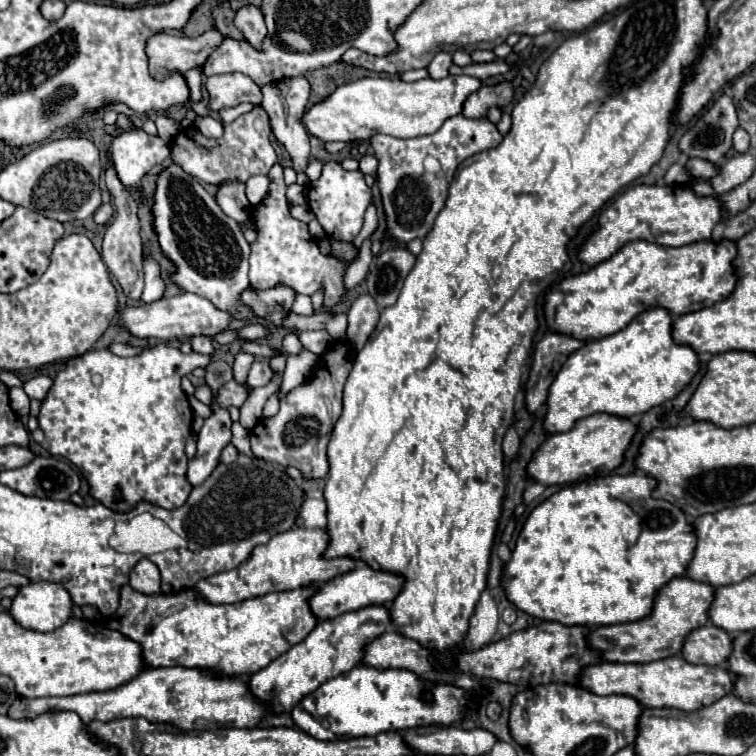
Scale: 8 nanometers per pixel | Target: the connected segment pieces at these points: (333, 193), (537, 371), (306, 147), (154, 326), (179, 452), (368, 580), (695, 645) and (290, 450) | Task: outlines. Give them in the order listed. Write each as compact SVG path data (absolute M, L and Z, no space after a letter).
M338 162L324 164L322 176L316 182L308 184L306 196L308 196L308 206L316 214L326 236L330 240L338 240L338 242L352 242L354 240L354 236L362 228L364 212L372 200L370 188L364 182L364 174L362 172L346 172L340 168Z
M548 332L536 344L532 368L526 382L526 406L530 412L538 410L546 402L554 376L560 372L566 358L574 350L582 348L582 344L586 344L586 340L578 340L560 332Z
M296 76L294 80L280 80L278 84L266 84L262 86L262 94L264 94L264 110L270 118L270 128L274 132L274 136L278 138L278 142L282 142L292 158L292 166L296 172L306 170L308 164L308 154L310 154L310 142L308 142L308 132L306 128L302 128L302 112L306 110L308 104L308 94L310 94L310 84L306 80L306 76Z
M178 294L174 298L160 298L152 304L128 306L122 310L122 326L130 330L138 338L158 338L158 340L172 340L172 338L194 338L194 336L214 336L230 326L234 316L226 310L216 308L210 300L198 294Z
M166 344L146 348L142 354L132 358L120 358L108 350L92 350L70 358L56 374L52 388L40 406L38 424L44 430L42 448L54 456L64 456L70 460L88 480L90 494L112 510L128 512L140 500L148 500L166 510L180 508L192 490L190 482L186 480L188 460L184 456L184 446L192 434L190 426L194 418L194 410L188 396L180 388L180 380L194 368L206 368L210 360L212 356L196 352L182 354Z
M358 564L358 566L360 568L354 568L348 574L342 574L338 578L322 584L316 590L316 594L310 598L310 608L320 620L336 618L344 612L358 610L364 606L374 606L374 604L388 606L394 602L394 596L398 596L398 592L402 592L402 576L394 576L394 572L378 572L378 570L370 568L368 564Z
M700 626L684 642L682 658L690 664L720 666L730 658L730 648L734 648L732 636L718 626Z
M332 342L332 346L320 356L310 380L280 400L280 412L276 416L264 418L250 430L250 444L256 458L278 462L284 468L294 466L308 478L324 478L328 474L326 446L342 412L342 388L352 368L350 354L352 350L348 342Z

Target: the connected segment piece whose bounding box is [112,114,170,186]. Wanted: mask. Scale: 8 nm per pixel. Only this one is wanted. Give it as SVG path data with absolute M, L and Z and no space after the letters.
M124 114L118 116L118 126L124 130L124 134L112 140L112 164L124 186L138 186L142 176L154 164L162 164L170 156L170 144L166 144L160 136L148 136L144 130L130 130L128 118Z

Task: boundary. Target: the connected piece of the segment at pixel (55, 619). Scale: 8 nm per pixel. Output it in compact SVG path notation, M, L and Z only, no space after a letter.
M32 582L18 590L10 614L28 630L52 632L72 616L72 600L62 584Z

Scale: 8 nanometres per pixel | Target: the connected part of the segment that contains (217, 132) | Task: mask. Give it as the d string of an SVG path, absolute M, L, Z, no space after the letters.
M210 116L198 117L196 128L206 137L220 138L224 133L224 128L219 121L215 121Z

